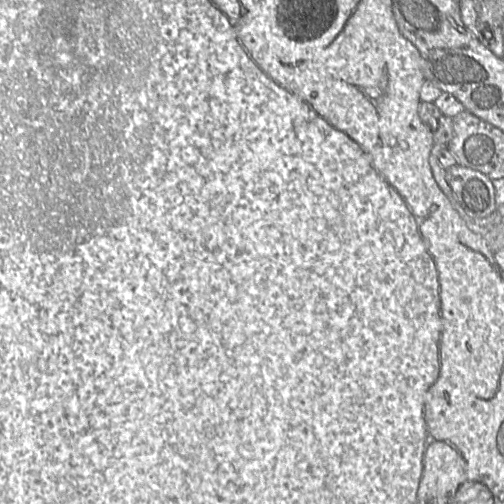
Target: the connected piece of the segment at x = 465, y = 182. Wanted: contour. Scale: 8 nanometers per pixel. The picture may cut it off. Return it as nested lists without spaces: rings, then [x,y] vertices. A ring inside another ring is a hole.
[[[455,164],[446,170],[446,180],[467,214],[486,217],[497,210],[493,180],[488,174]]]

